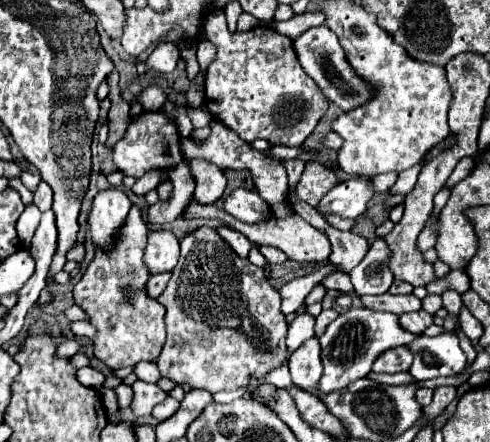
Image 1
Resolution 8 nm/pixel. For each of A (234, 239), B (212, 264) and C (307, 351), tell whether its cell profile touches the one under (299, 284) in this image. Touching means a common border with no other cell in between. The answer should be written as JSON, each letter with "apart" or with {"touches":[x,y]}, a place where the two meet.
{"A":"apart","B":{"touches":[280,304]},"C":"apart"}

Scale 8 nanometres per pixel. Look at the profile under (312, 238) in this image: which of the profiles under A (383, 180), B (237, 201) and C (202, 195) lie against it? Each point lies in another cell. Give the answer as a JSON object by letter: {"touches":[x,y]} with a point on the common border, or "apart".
{"A":"apart","B":{"touches":[244,221]},"C":{"touches":[201,201]}}

